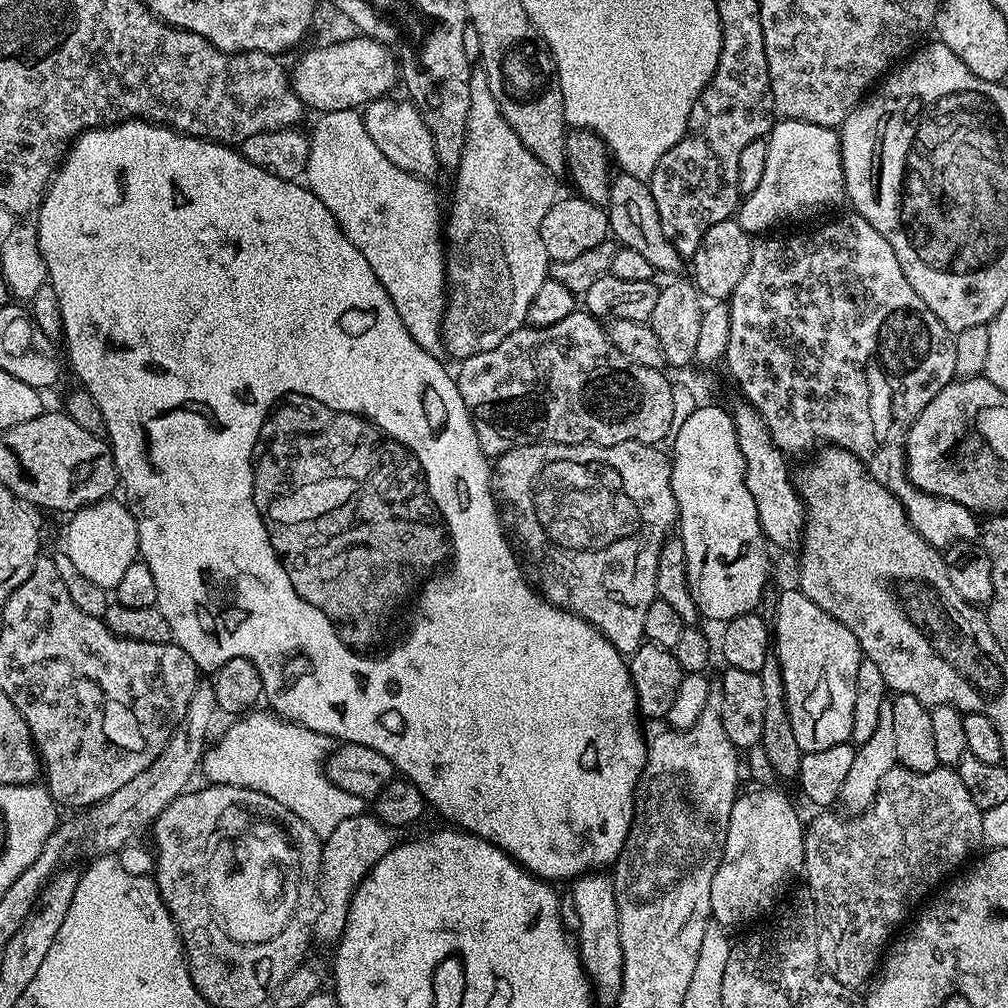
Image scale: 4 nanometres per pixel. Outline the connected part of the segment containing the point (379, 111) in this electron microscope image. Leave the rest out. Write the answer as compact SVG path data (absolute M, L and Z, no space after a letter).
M381 98L365 104L362 109L365 128L370 139L382 150L394 166L406 170L411 176L432 178L438 169L436 152L432 148L432 135L426 122L420 117L416 105L404 100Z

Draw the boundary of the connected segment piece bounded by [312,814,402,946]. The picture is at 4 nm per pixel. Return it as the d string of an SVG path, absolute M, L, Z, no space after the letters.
M361 814L346 818L334 834L323 837L320 850L320 879L316 885L318 907L312 918L312 940L315 943L335 946L346 930L346 918L350 914L350 902L366 874L390 850L401 843L397 829L388 828L374 814Z

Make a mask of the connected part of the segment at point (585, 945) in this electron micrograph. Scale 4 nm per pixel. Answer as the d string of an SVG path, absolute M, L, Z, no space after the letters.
M585 874L571 881L572 889L562 900L562 915L567 927L574 933L576 951L580 953L580 961L588 976L588 983L594 993L597 1005L615 1005L618 994L622 990L622 938L618 938L618 902L614 898L611 879L604 874Z

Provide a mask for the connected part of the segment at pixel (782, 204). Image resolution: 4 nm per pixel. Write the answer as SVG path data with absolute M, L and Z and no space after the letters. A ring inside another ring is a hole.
M780 118L773 123L772 131L766 139L768 153L762 182L758 182L758 190L743 197L738 208L742 230L749 234L768 234L773 231L771 228L775 224L780 224L807 208L828 208L840 199L845 199L844 167L837 129L818 126L814 122Z

